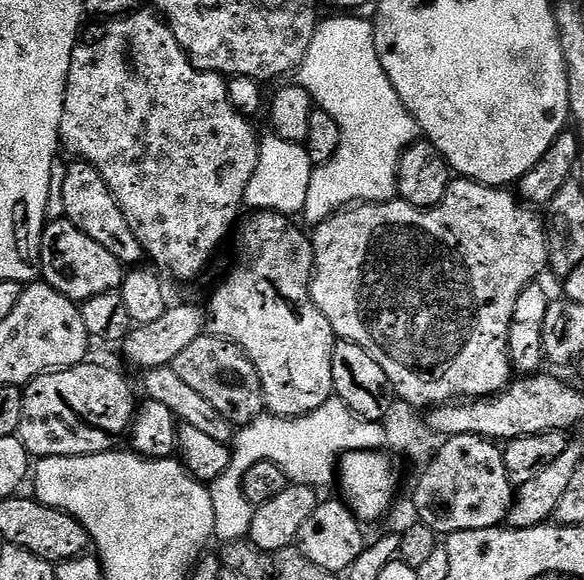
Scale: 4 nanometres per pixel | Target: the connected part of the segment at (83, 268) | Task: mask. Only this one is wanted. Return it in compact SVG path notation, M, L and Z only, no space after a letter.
M51 220L44 225L39 268L42 281L77 304L87 302L93 296L101 296L101 292L118 290L123 285L125 273L124 263L117 261L113 252L105 252L97 240L66 220Z

